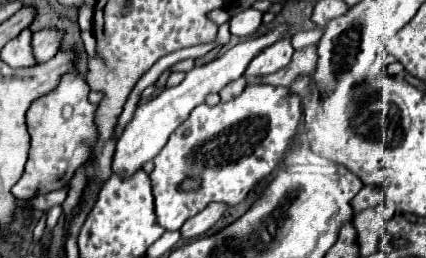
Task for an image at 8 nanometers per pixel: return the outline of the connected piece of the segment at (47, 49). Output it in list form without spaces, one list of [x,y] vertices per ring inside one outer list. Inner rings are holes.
[[[41,30],[33,34],[33,56],[37,62],[47,62],[59,52],[61,36],[55,30]]]

